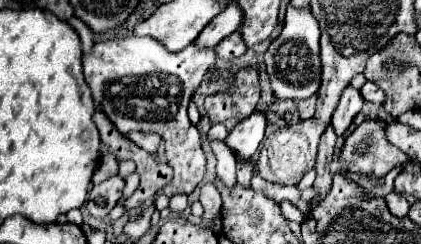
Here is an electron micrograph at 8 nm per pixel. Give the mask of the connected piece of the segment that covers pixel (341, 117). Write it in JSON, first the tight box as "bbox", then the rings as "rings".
{"bbox":[332,86,364,136],"rings":[[[348,86],[342,96],[340,96],[340,102],[332,114],[332,126],[336,130],[336,134],[340,136],[352,122],[352,118],[362,110],[362,104],[364,104],[364,98],[360,94],[358,88],[354,86]]]}

